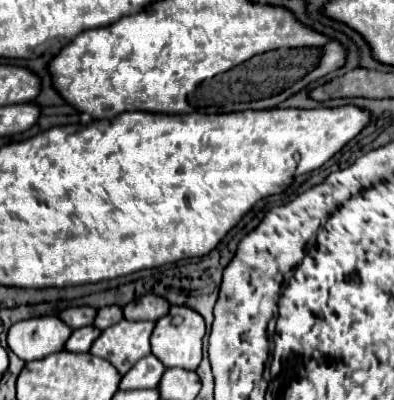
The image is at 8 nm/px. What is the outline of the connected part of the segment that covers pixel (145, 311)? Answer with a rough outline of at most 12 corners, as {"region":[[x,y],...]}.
{"region":[[145,294],[123,308],[127,320],[153,320],[171,306],[161,296]]}

